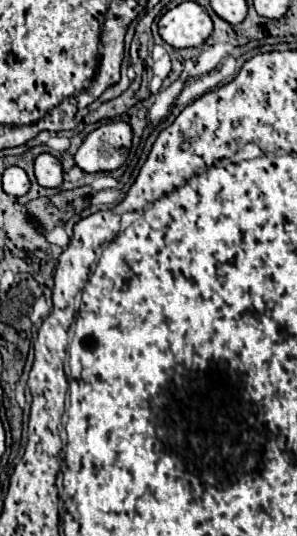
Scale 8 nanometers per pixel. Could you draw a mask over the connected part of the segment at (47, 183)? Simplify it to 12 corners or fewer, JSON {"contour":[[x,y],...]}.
{"contour":[[50,153],[36,157],[42,187],[62,185],[62,165]]}

